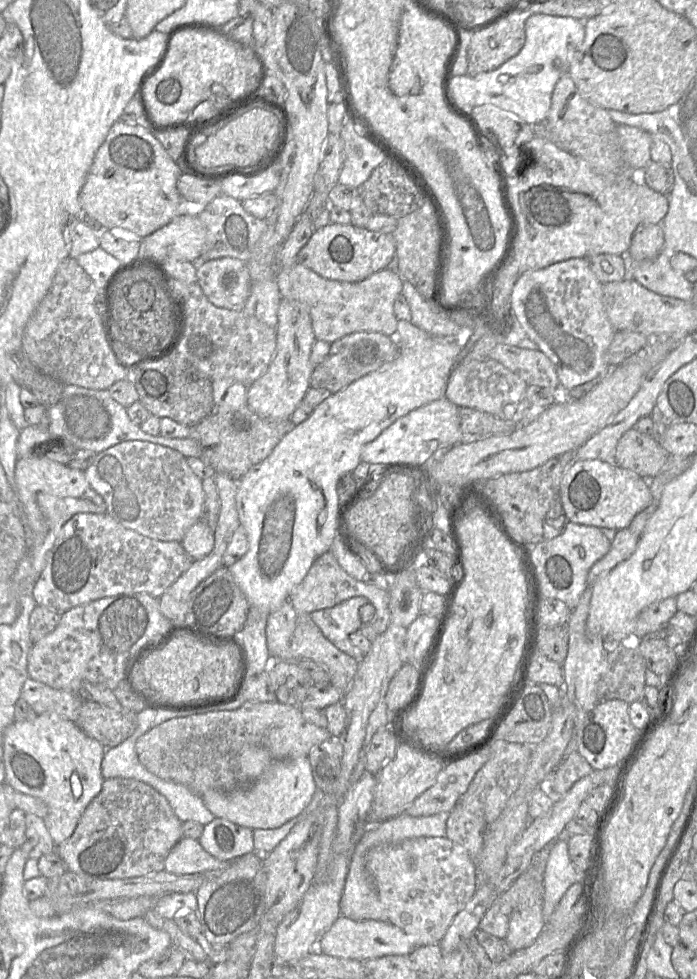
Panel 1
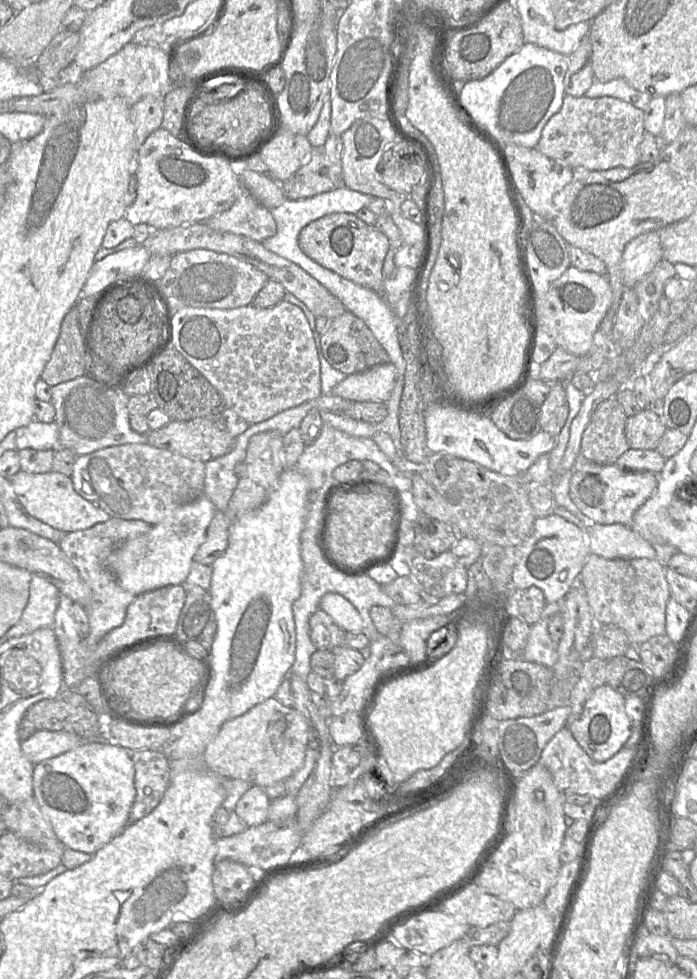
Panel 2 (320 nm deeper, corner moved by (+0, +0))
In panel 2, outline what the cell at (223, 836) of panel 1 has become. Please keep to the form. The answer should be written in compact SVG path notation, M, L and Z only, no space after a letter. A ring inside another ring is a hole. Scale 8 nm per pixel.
M252 785L237 802L234 812L248 827L260 825L268 820L270 799L263 787Z

